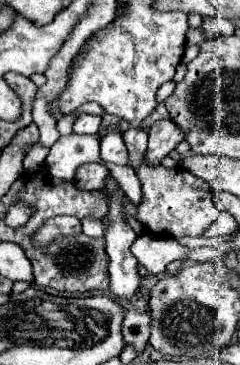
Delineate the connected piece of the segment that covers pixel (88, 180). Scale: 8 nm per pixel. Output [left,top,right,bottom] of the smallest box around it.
[74,164,108,190]

